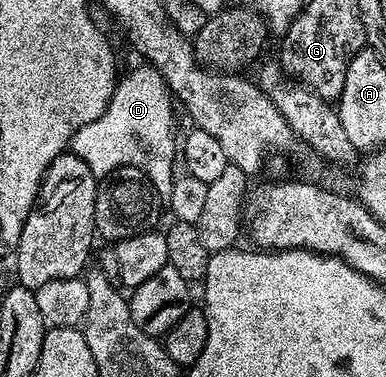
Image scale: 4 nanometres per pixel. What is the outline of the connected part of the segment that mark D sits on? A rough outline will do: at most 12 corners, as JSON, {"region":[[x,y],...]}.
{"region":[[146,62],[69,146],[96,179],[142,168],[176,181],[173,98]]}

